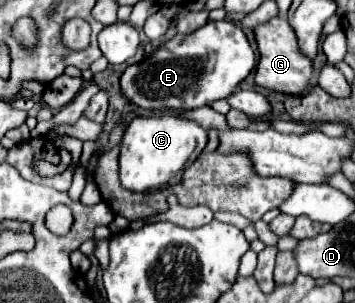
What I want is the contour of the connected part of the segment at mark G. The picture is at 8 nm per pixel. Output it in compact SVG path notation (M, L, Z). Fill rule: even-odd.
M274 17L262 25L256 25L254 37L258 43L258 51L260 51L260 59L258 59L258 67L256 67L256 75L254 75L256 85L270 89L270 91L286 93L286 95L302 95L306 91L310 75L312 75L312 61L306 59L298 51L296 37L294 37L294 31L288 25L288 21L282 17Z

